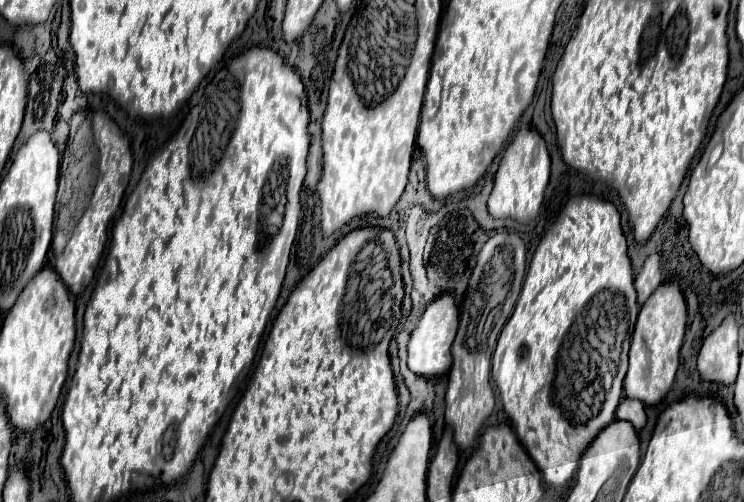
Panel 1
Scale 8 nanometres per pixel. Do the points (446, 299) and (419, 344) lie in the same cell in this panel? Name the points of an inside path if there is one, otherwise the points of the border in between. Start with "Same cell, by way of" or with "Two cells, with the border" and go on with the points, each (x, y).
Same cell, by way of (428, 321)

